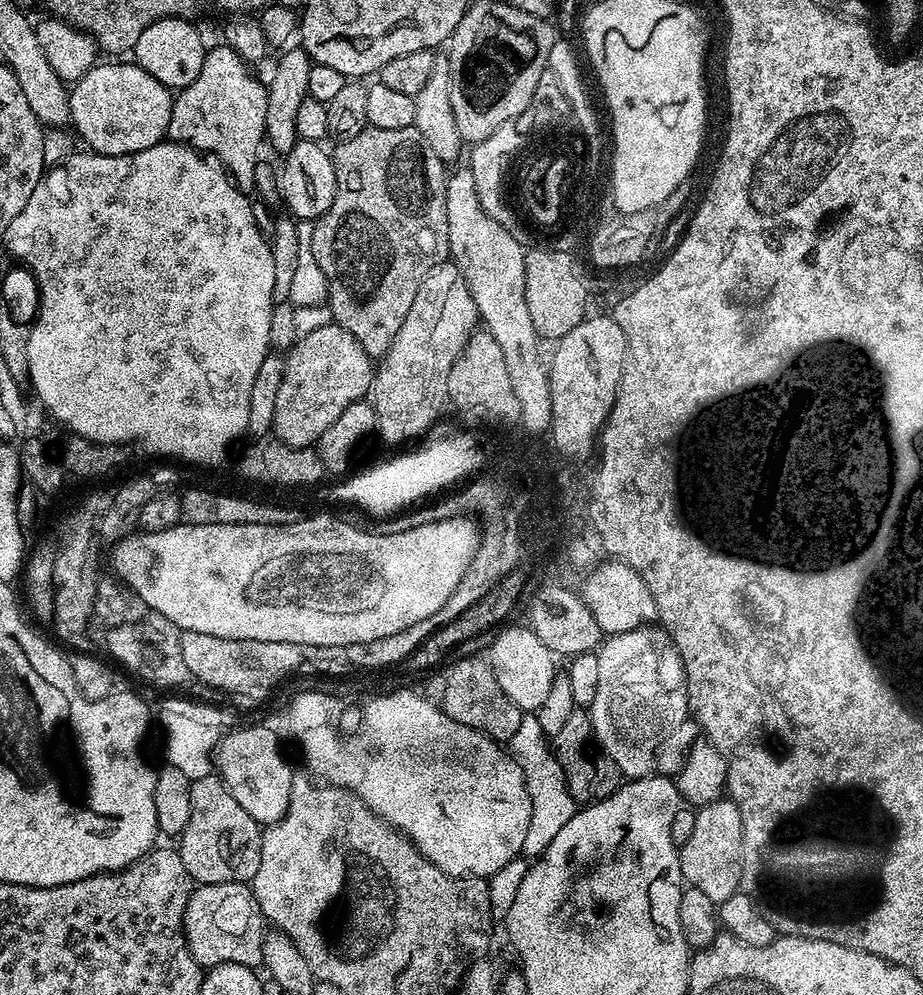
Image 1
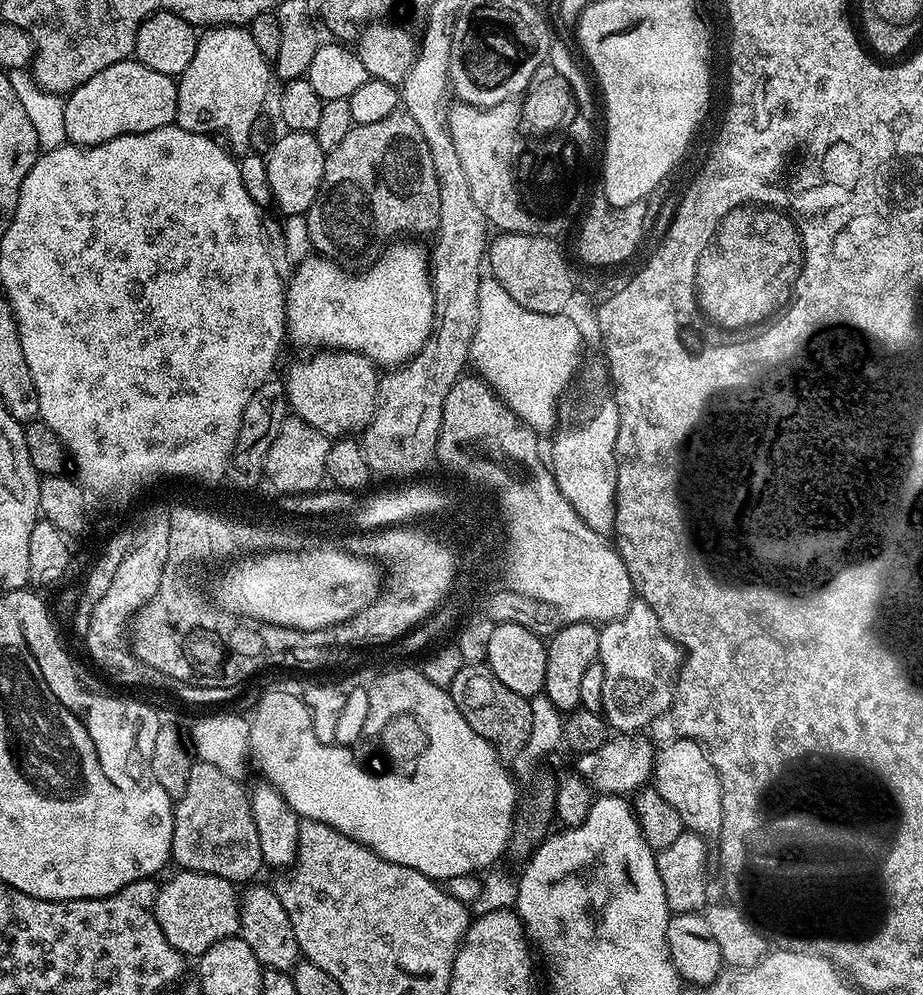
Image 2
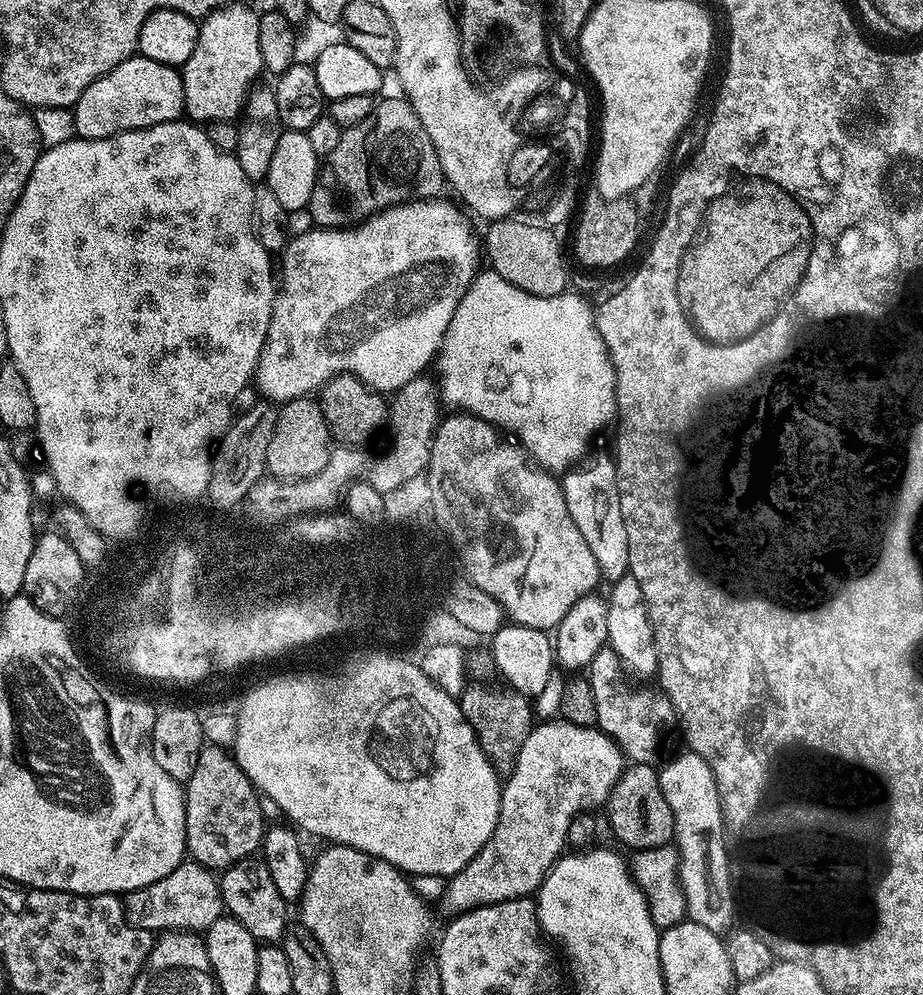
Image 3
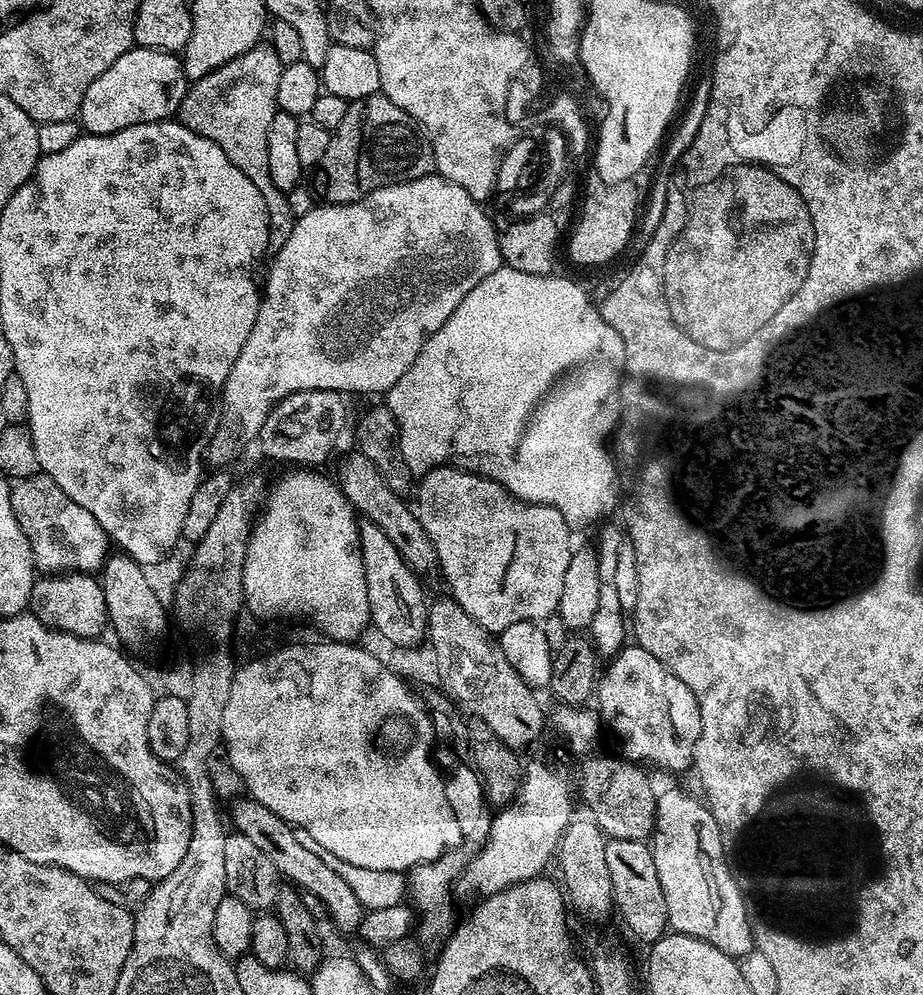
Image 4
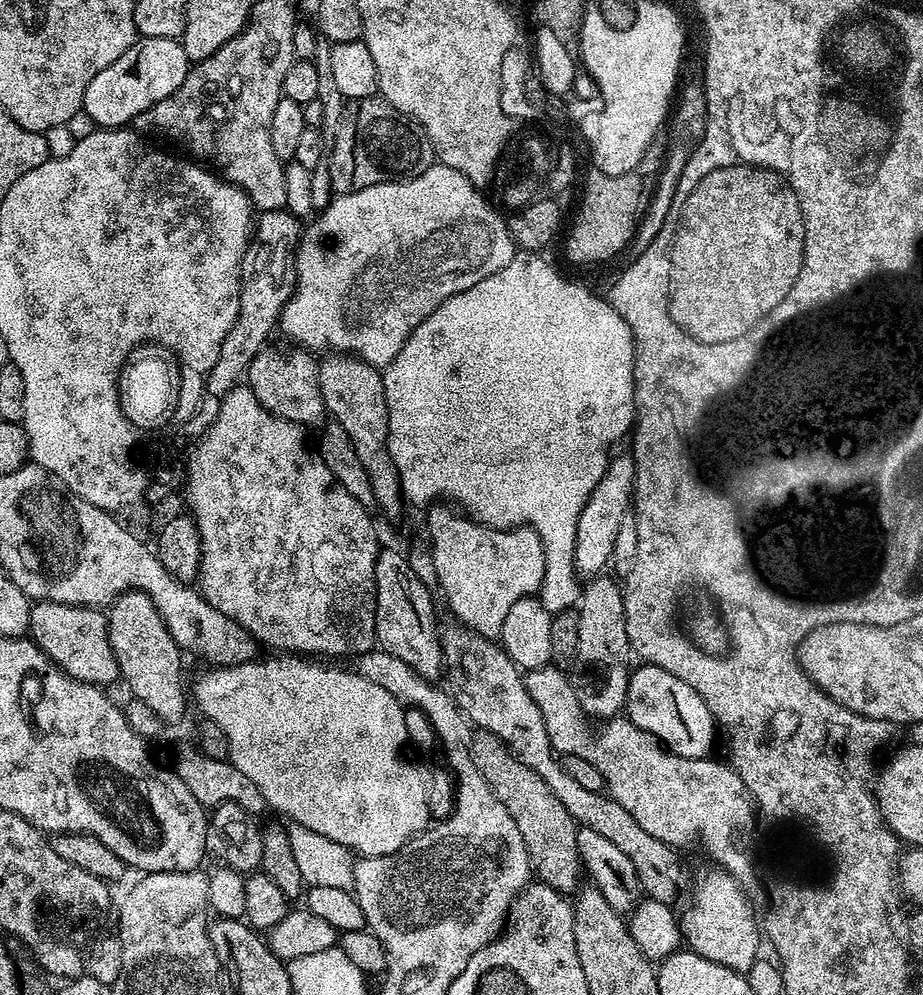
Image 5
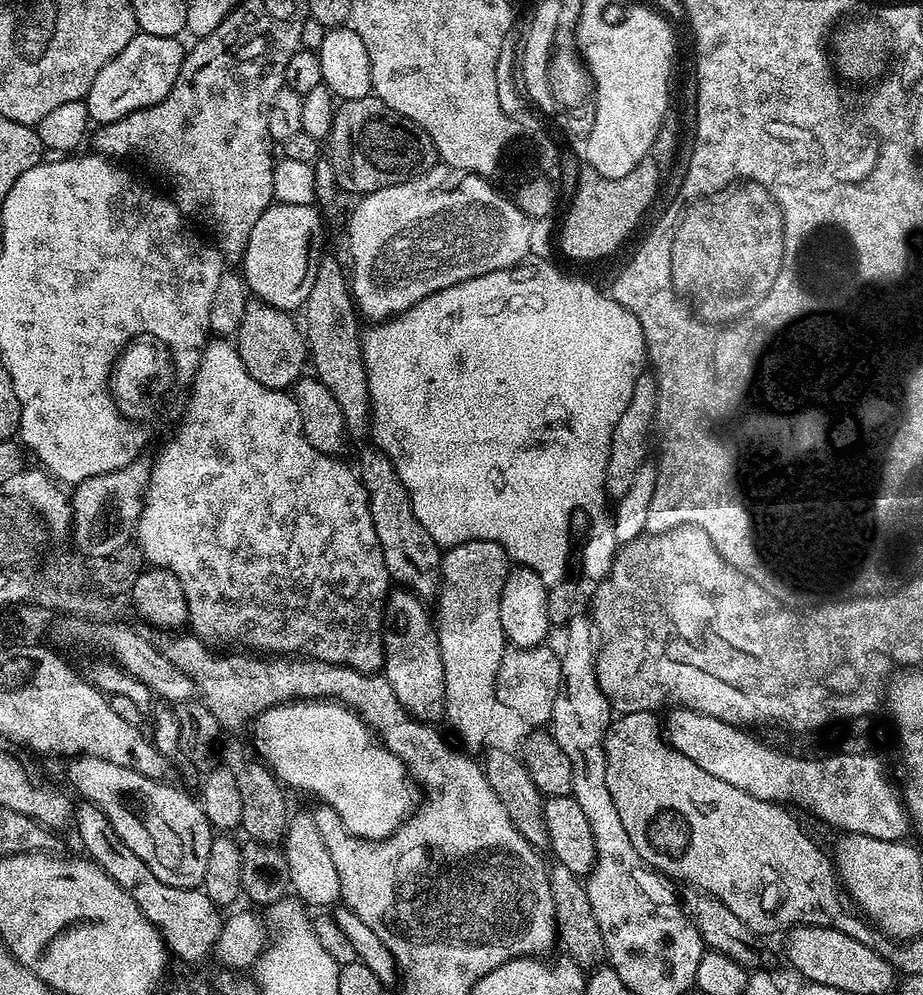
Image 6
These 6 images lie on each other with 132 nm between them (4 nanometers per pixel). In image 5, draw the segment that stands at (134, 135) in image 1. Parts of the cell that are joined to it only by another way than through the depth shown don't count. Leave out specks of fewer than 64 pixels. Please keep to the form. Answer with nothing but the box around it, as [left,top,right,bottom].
[83,36,189,130]

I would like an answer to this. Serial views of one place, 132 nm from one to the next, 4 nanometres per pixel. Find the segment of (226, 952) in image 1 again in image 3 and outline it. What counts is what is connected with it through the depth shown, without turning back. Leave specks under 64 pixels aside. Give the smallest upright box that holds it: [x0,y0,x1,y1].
[122,862,225,934]

